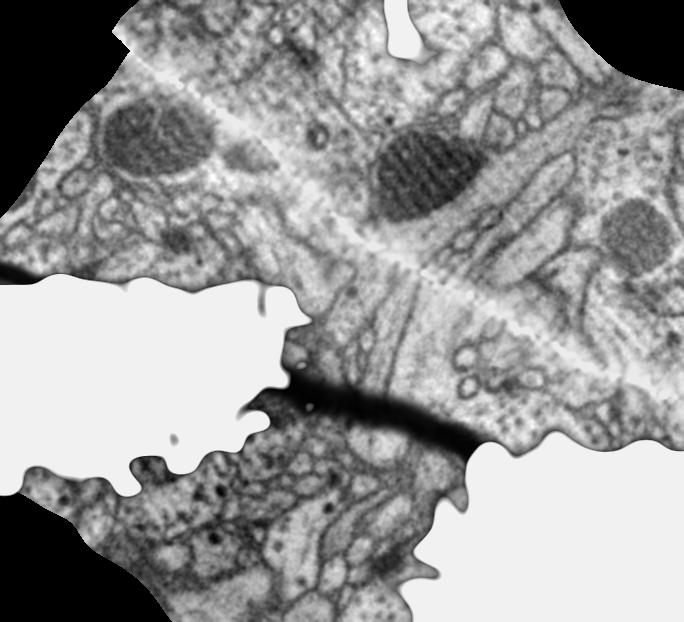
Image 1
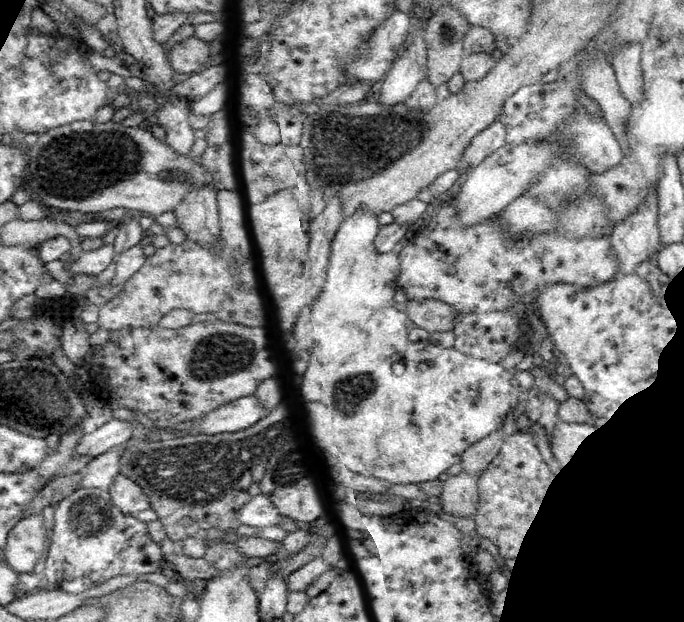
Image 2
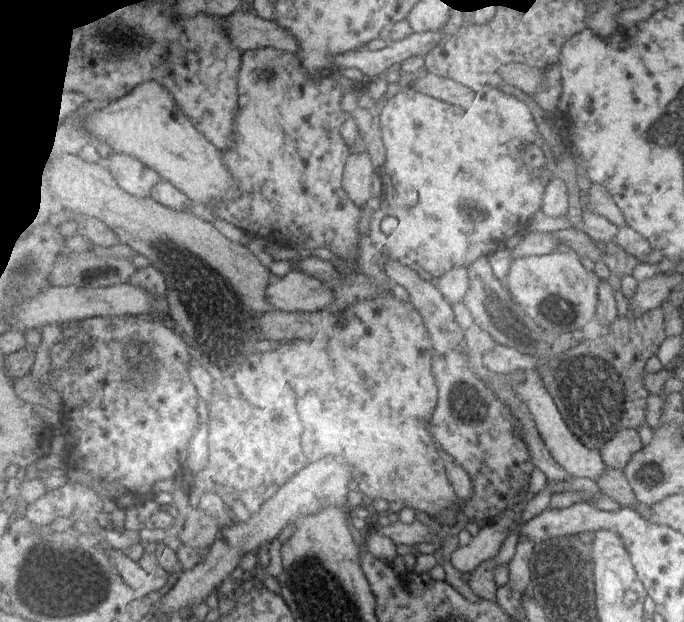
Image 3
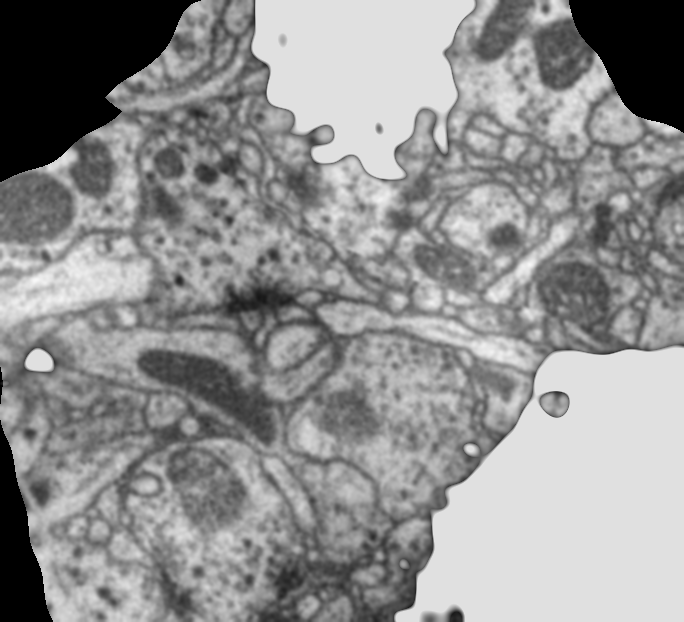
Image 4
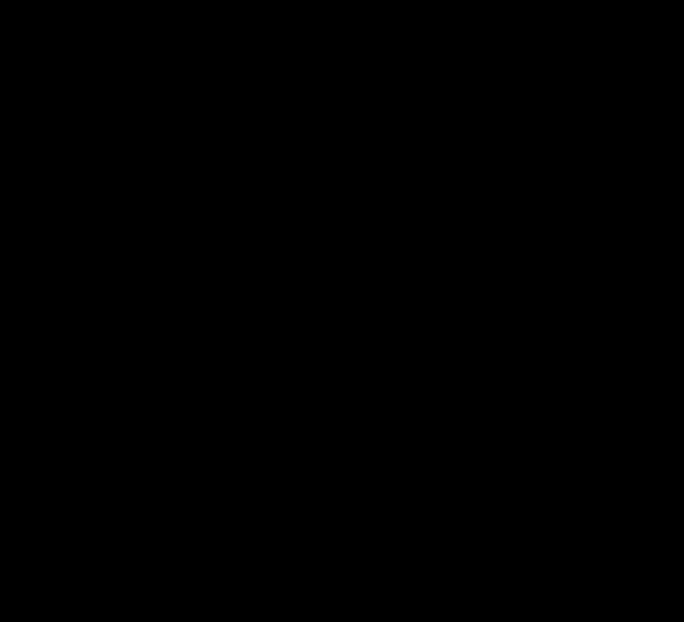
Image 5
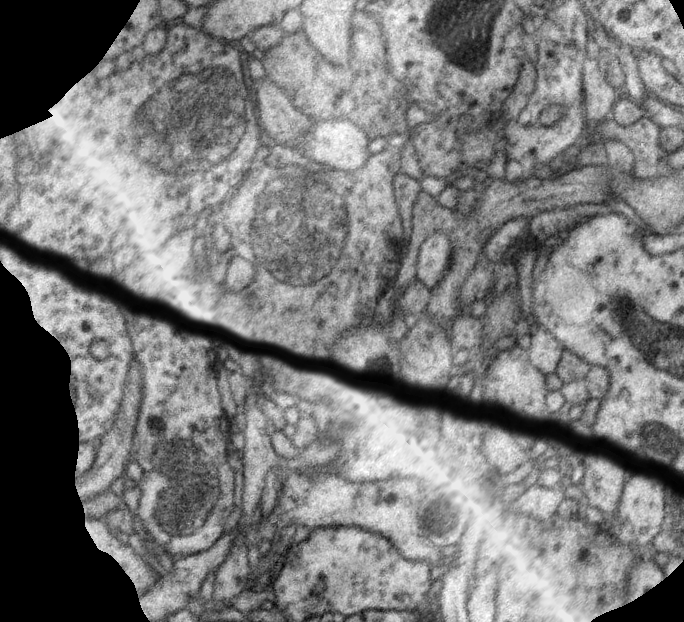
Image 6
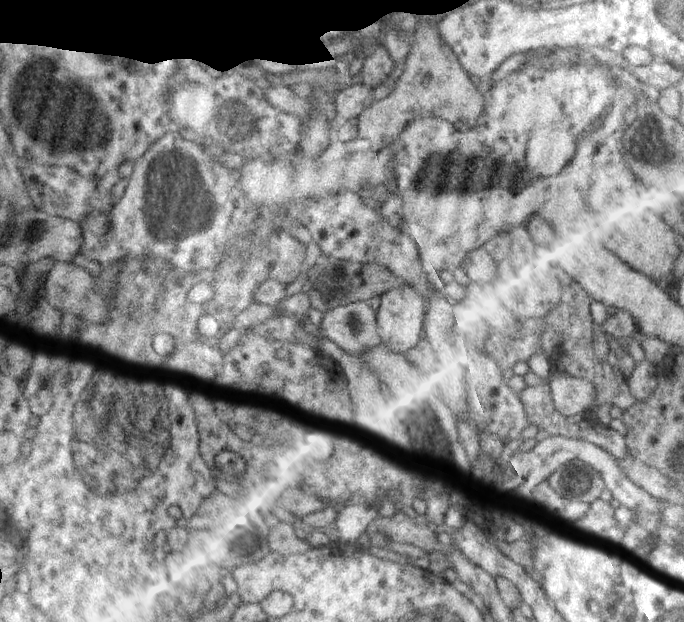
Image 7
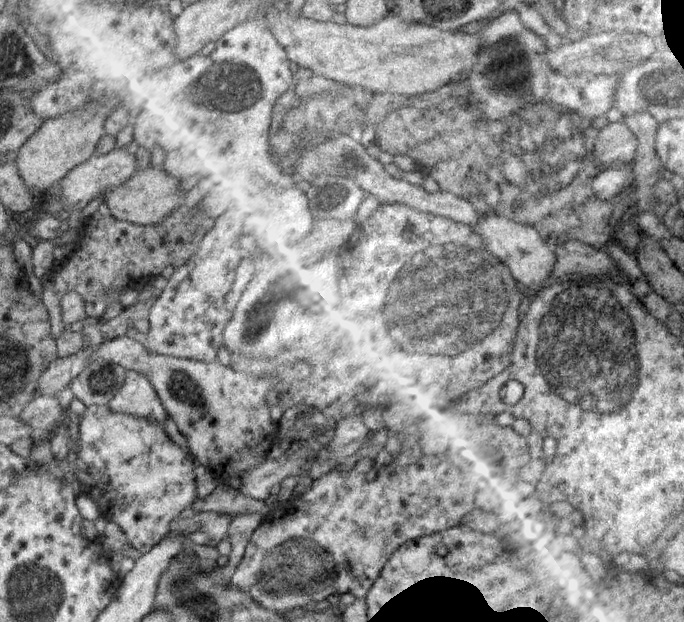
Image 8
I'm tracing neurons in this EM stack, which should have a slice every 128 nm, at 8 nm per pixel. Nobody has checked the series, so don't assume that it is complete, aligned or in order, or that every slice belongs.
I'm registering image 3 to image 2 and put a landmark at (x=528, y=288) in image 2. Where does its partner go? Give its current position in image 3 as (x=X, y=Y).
(x=305, y=113)

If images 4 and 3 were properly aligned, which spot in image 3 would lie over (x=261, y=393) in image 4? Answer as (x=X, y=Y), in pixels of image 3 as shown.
(x=233, y=319)

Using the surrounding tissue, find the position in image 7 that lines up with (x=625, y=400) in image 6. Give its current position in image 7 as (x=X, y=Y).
(x=569, y=226)

